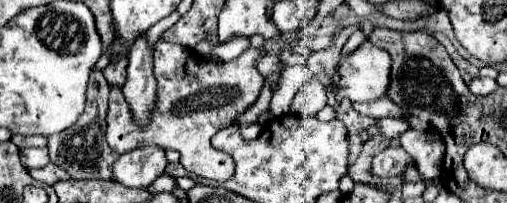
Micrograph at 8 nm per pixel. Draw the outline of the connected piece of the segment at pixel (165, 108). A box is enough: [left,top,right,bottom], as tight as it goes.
[106,32,298,182]

